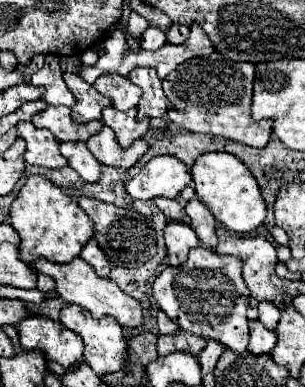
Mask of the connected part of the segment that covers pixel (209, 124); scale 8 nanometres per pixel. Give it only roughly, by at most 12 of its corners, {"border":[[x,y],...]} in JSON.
{"border":[[220,52],[174,68],[168,118],[264,148],[252,118],[256,66]]}

